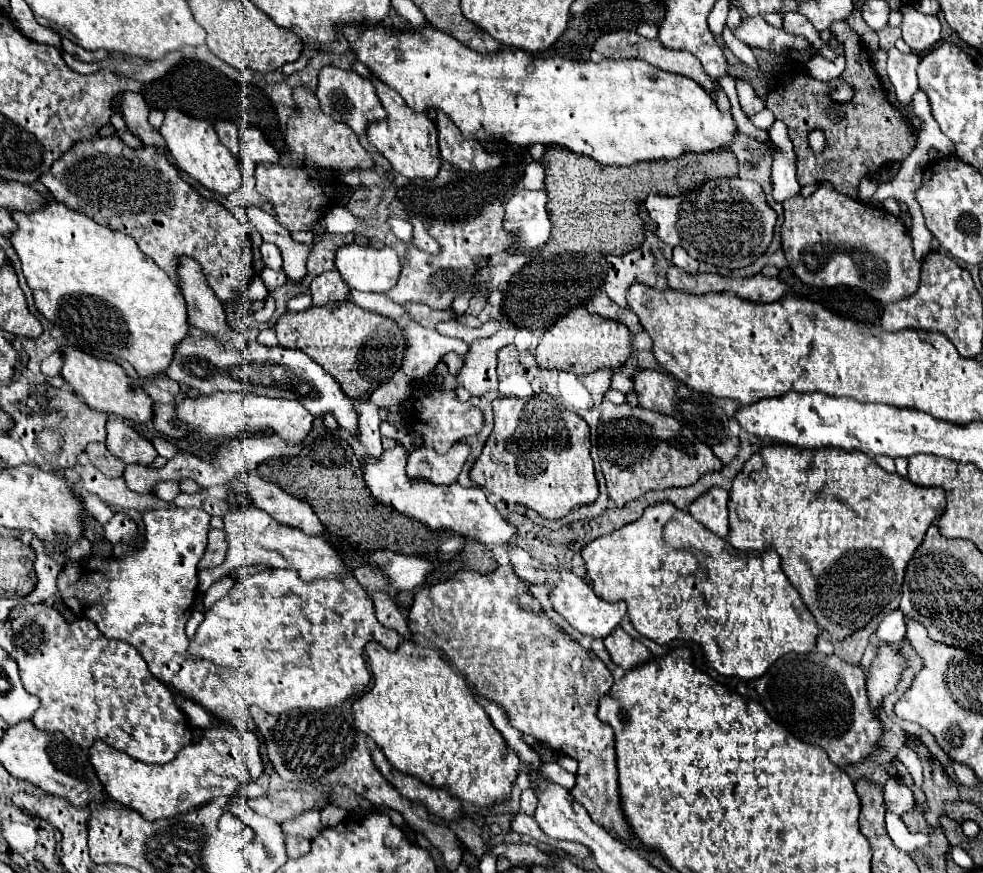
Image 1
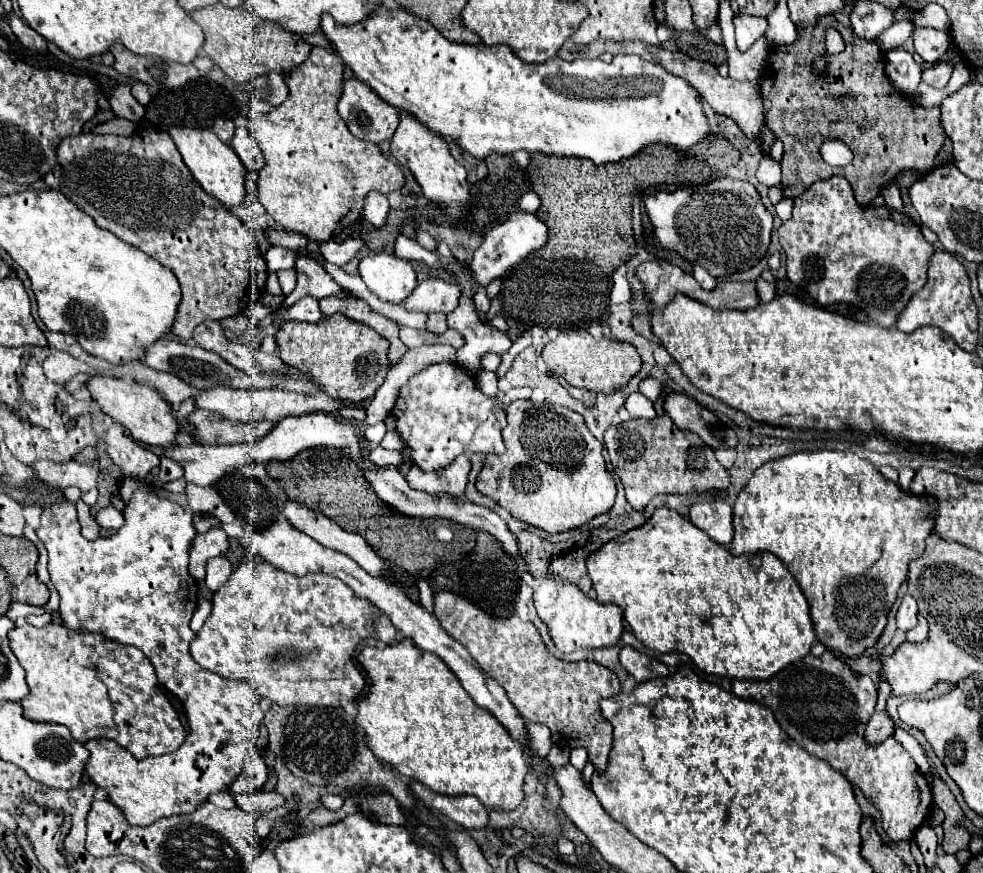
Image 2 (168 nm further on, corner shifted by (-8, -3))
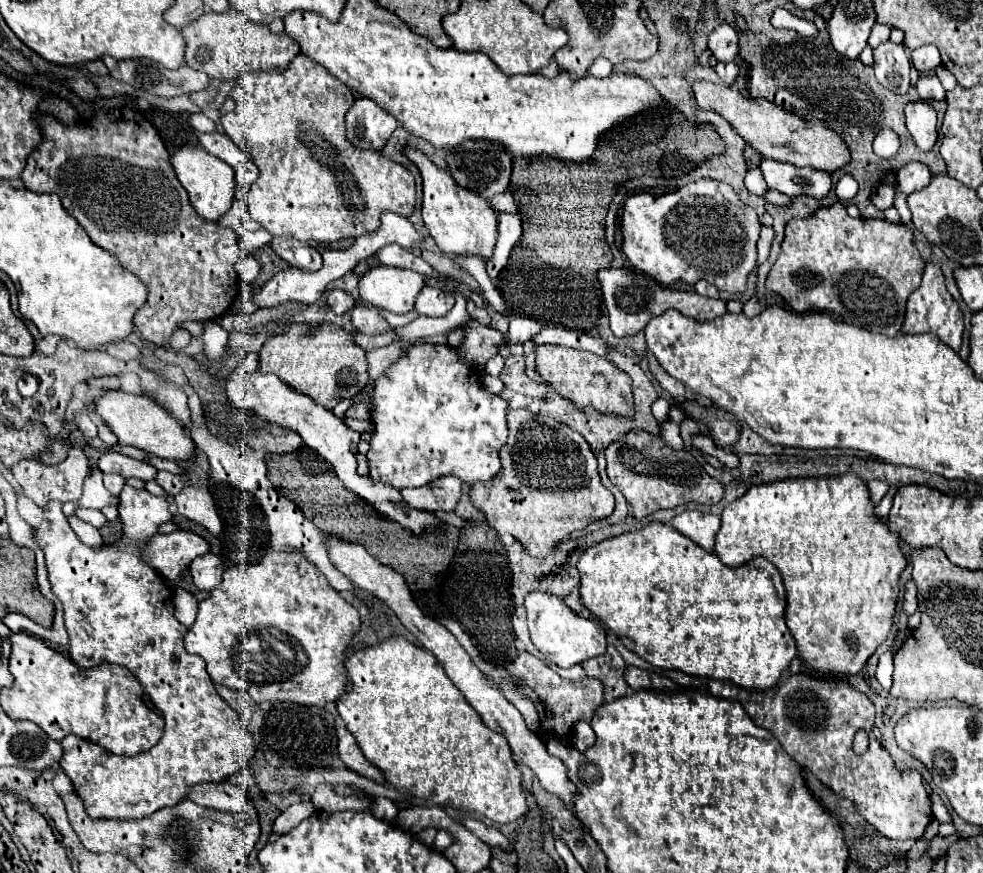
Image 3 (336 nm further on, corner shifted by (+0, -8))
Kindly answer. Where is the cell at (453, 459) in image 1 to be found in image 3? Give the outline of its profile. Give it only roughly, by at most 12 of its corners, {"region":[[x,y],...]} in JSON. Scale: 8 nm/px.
{"region":[[448,474],[402,490],[418,510],[452,512],[462,480]]}

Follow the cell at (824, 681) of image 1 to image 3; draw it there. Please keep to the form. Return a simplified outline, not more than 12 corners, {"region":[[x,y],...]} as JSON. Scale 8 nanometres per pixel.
{"region":[[784,670],[776,686],[710,680],[888,840],[932,820],[916,770],[874,738],[844,680]]}

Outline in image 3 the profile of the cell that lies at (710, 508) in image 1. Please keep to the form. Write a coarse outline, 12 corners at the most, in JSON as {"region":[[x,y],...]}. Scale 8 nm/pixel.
{"region":[[684,510],[672,528],[706,552],[714,550],[720,516]]}

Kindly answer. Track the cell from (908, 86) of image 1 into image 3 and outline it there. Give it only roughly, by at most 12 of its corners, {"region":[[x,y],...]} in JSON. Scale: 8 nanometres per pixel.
{"region":[[902,44],[874,50],[878,82],[896,94],[910,88],[910,60]]}

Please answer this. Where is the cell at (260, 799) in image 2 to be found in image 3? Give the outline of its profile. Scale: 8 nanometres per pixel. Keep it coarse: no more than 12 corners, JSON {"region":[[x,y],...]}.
{"region":[[194,786],[190,800],[214,810],[242,812],[242,786]]}

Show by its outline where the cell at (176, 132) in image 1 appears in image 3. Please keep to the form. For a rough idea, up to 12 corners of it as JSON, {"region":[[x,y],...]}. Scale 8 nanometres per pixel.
{"region":[[202,146],[172,154],[178,180],[204,220],[234,202],[234,170]]}

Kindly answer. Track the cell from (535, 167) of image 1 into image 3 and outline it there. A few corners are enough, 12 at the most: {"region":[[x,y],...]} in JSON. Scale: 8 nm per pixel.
{"region":[[502,212],[496,248],[486,264],[490,278],[506,266],[522,236],[522,216]]}

